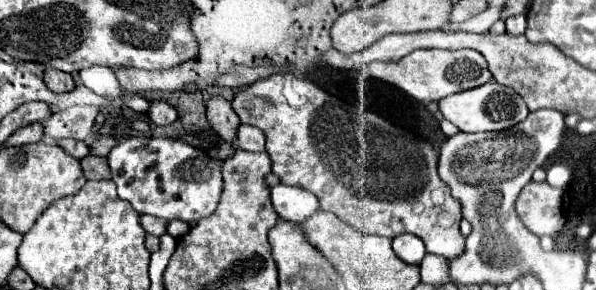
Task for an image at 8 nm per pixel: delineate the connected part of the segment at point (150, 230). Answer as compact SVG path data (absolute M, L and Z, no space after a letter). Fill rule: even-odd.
M140 215L140 225L144 227L144 231L146 231L148 235L154 235L154 237L160 237L160 235L166 233L166 223L164 223L164 219Z

